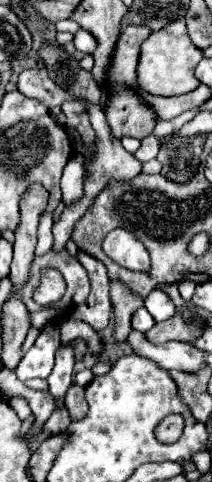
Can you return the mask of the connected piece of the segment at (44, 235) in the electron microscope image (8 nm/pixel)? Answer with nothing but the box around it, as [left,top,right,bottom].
[36,215,52,255]

